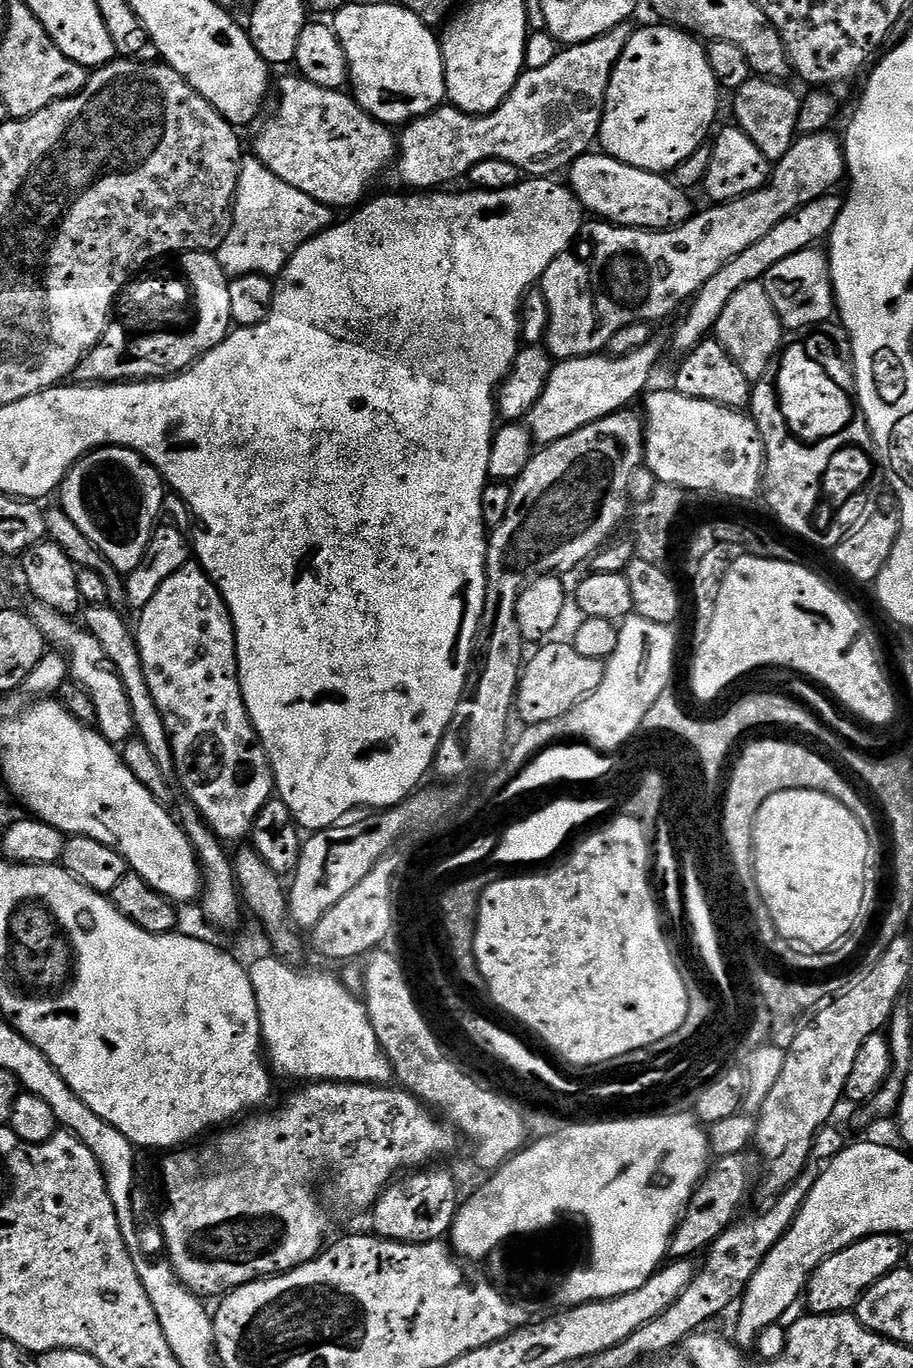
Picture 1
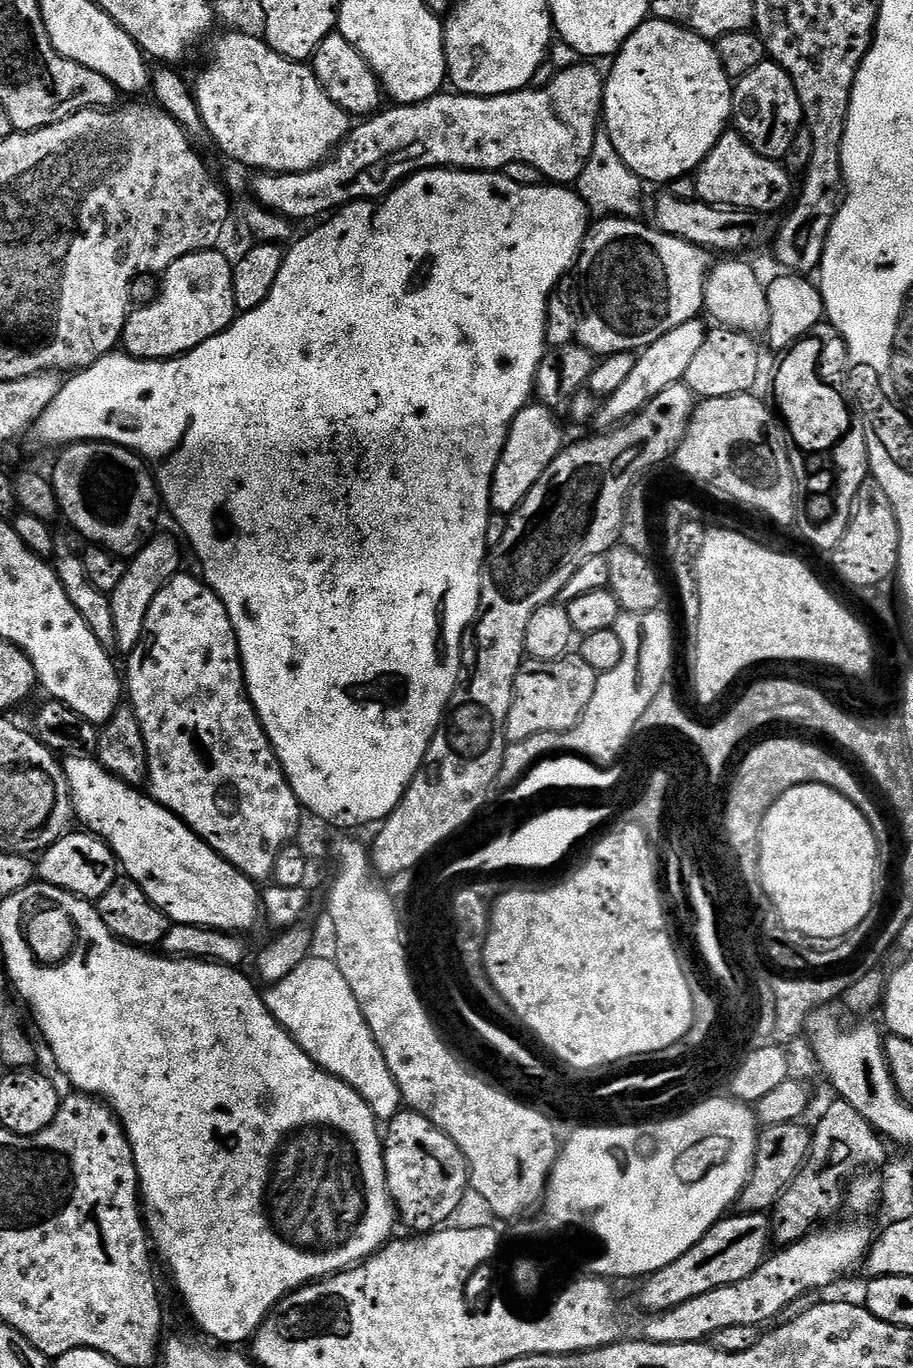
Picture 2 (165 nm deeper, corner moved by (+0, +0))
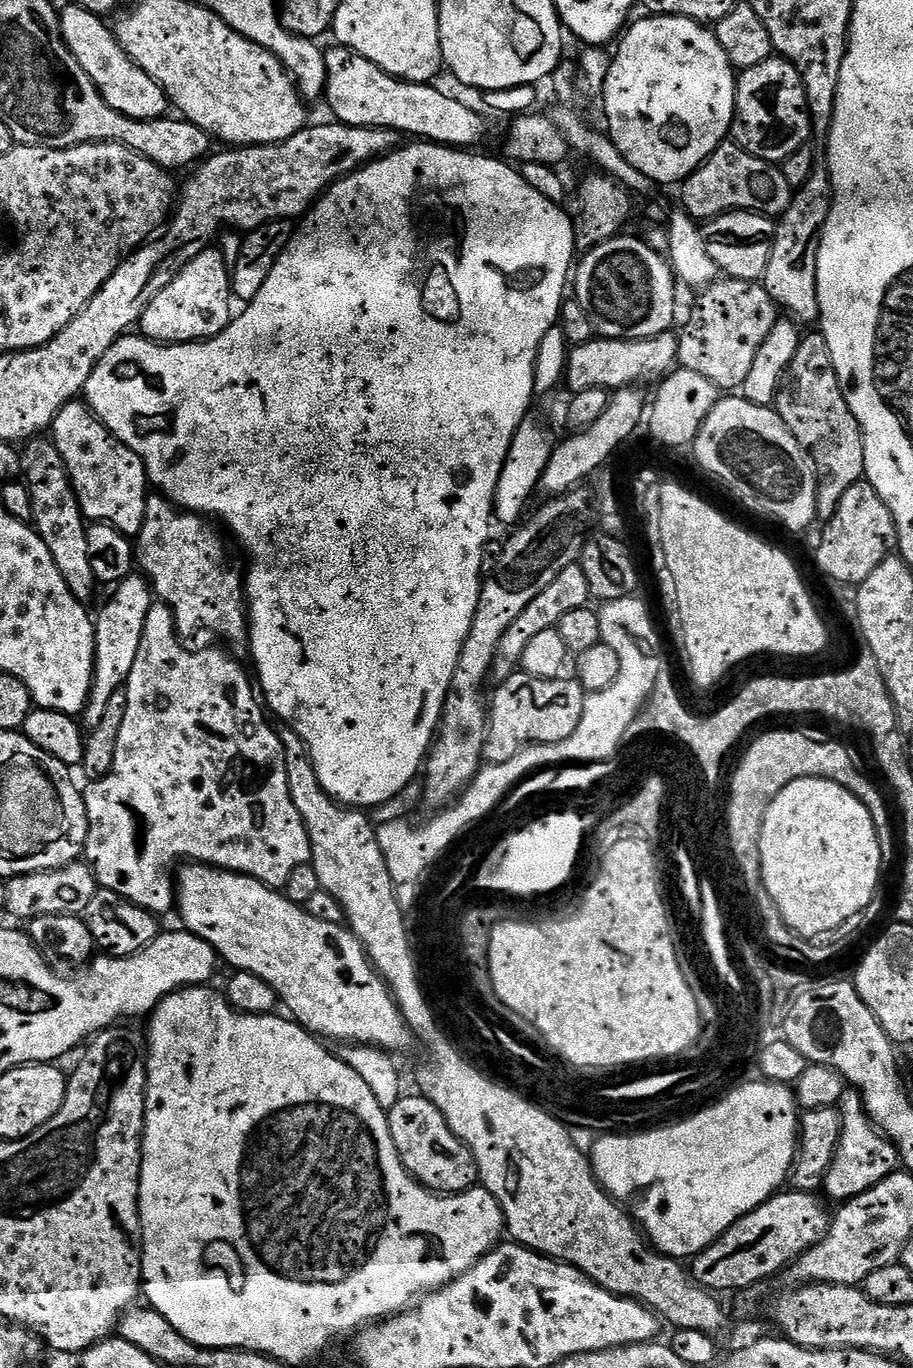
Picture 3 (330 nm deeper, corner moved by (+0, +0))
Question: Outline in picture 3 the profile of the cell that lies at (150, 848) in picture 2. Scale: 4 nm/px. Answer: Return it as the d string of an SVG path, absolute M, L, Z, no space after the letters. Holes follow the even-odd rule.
M195 862L185 863L179 869L179 872L180 877L177 880L175 877L174 888L176 884L176 904L180 907L181 918L184 919L183 927L198 938L210 942L210 946L223 963L225 960L226 963L233 964L231 966L233 969L241 972L249 972L266 981L276 991L276 995L282 1001L283 1007L285 1004L292 1011L289 1012L291 1019L295 1020L297 1024L307 1028L309 1032L320 1038L329 1036L332 1040L344 1040L340 1042L347 1042L349 1045L367 1044L374 1048L383 1048L389 1054L404 1052L412 1043L414 1044L412 1029L404 1021L404 1016L400 1013L400 1008L397 1006L396 1001L392 999L388 985L380 979L380 973L373 968L372 962L368 958L368 953L364 951L364 948L360 945L360 940L352 933L351 928L345 926L343 923L331 924L330 922L318 922L318 918L314 918L307 907L290 902L285 898L283 891L268 888L262 882L258 882L249 876L242 876L238 872L225 872L222 868L213 868L209 865L197 864Z

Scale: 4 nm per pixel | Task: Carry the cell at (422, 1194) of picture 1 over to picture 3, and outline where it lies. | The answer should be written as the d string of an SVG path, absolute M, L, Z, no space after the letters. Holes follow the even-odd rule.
M419 1094L401 1095L393 1108L387 1109L390 1134L404 1169L433 1194L455 1194L477 1187L476 1163L470 1150L448 1129L442 1110Z

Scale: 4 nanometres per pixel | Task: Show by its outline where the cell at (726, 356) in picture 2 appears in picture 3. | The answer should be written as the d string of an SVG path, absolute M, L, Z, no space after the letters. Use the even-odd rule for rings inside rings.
M731 278L717 279L715 284L703 289L699 293L700 301L684 328L684 333L679 333L680 349L676 355L679 367L686 370L694 370L694 374L702 374L702 378L710 378L718 390L743 389L750 374L750 368L754 364L754 358L762 344L766 342L771 330L778 321L778 309L776 303L770 298L770 294L764 289L763 283L750 280L734 280Z

